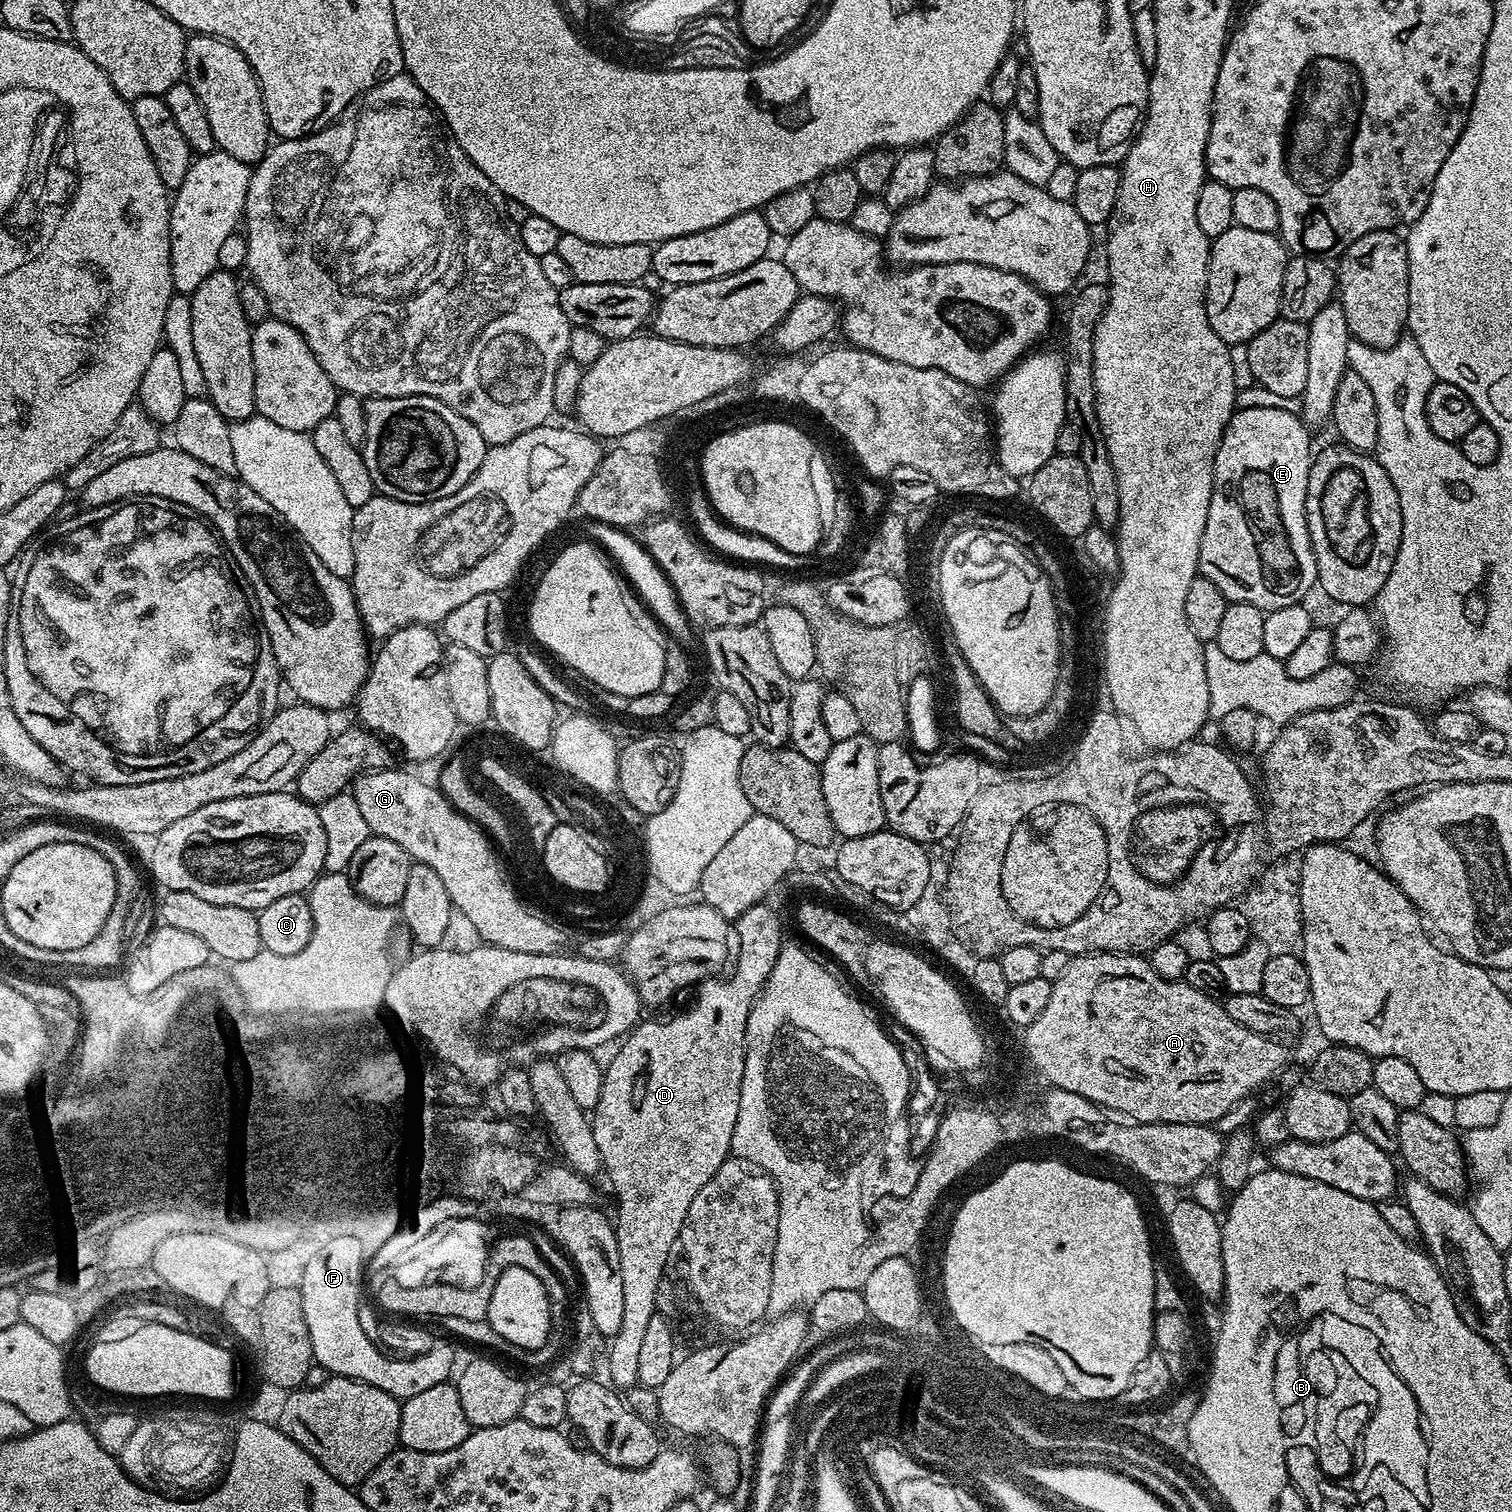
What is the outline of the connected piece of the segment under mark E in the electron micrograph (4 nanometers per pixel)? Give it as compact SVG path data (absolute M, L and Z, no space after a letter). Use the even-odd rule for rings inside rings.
M1242 408L1232 413L1230 422L1220 439L1220 445L1216 451L1214 462L1214 474L1212 475L1212 493L1210 494L1210 510L1206 514L1206 530L1202 530L1200 539L1200 563L1199 575L1210 578L1218 590L1233 604L1249 604L1264 609L1265 613L1278 610L1282 606L1301 603L1311 588L1317 583L1316 579L1316 556L1312 552L1312 543L1308 533L1306 522L1306 490L1310 482L1310 470L1314 459L1314 447L1308 437L1309 427L1299 415L1288 412L1283 408Z

